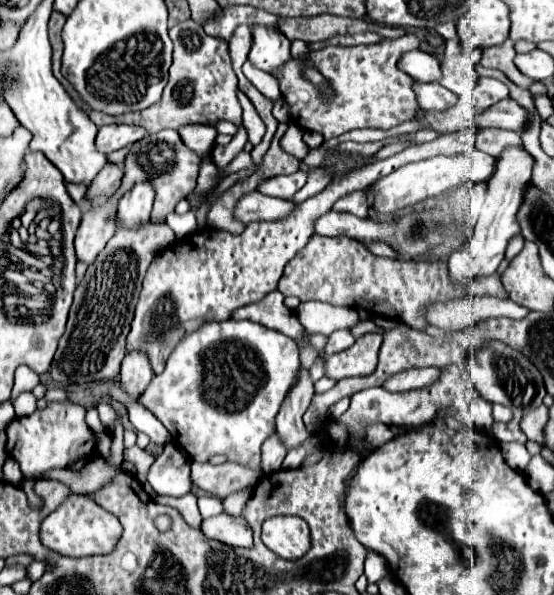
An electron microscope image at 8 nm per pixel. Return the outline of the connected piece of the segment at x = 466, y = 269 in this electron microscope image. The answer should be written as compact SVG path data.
M524 145L506 147L502 151L502 155L498 157L496 171L488 179L488 193L486 193L486 201L482 205L476 233L460 251L454 251L448 257L448 267L450 267L450 275L454 281L466 285L466 283L474 281L474 277L478 277L478 275L494 273L504 259L508 239L522 235L522 229L518 223L518 209L522 207L526 187L530 185L532 167L534 167L534 157L526 151Z

